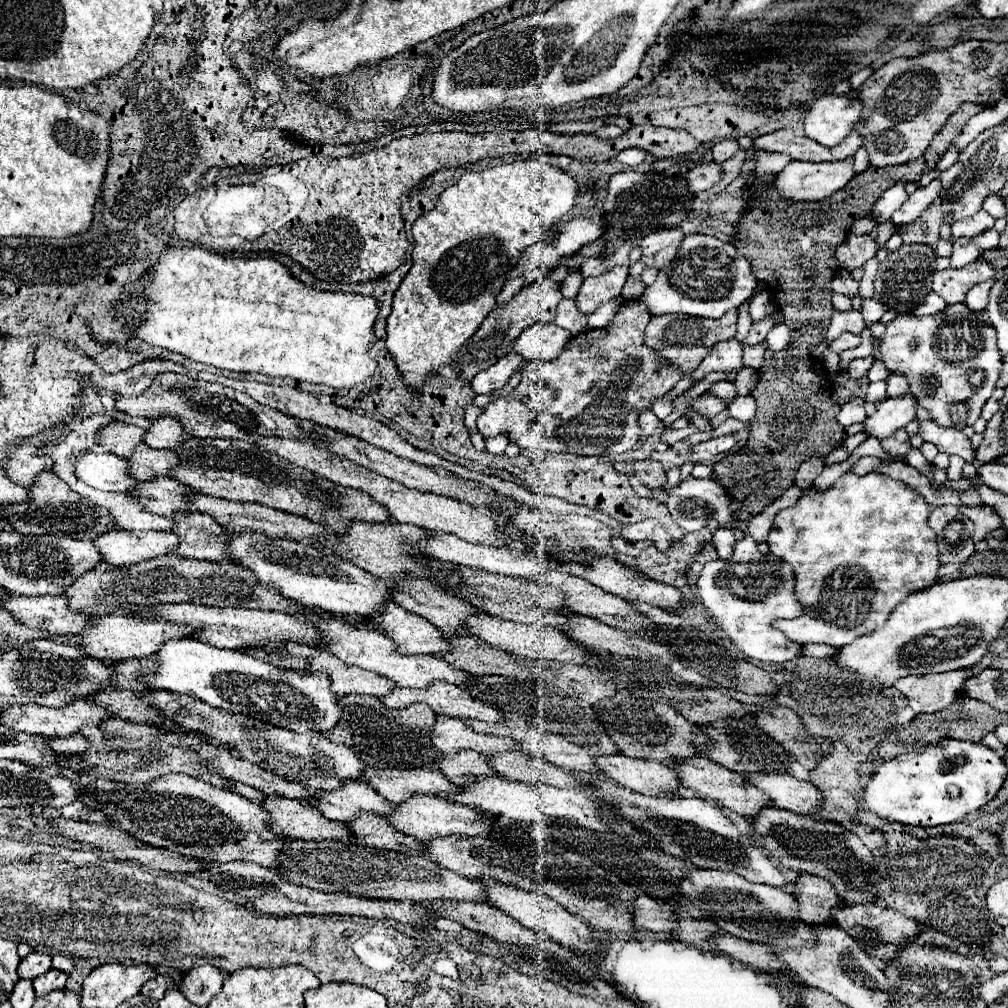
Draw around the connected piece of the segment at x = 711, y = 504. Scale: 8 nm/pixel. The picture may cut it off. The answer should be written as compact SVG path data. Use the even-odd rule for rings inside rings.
M688 476L684 480L680 480L678 486L672 486L672 488L666 488L666 494L668 494L668 500L666 500L666 506L672 514L672 518L676 520L676 524L684 530L684 532L694 532L694 530L700 530L706 520L714 518L718 520L720 524L726 524L726 522L732 522L732 514L740 508L738 502L734 502L718 482L710 480L710 478L694 478L694 476Z

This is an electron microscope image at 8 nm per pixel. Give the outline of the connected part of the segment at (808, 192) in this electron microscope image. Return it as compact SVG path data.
M854 158L840 162L798 162L792 160L774 178L772 188L790 202L818 202L844 188L854 176Z

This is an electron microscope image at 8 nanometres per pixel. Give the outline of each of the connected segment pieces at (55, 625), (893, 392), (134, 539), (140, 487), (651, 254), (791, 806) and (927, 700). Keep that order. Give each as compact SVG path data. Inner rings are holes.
M10 596L2 602L2 608L8 610L16 620L26 624L28 628L36 630L46 630L50 634L74 634L82 630L92 614L80 614L80 612L70 612L66 606L66 600L62 596Z
M888 376L888 398L904 396L908 392L908 380L904 376Z
M108 530L94 540L94 546L108 564L124 566L170 554L176 548L176 542L172 532Z
M156 476L156 480L138 482L136 490L132 490L132 496L138 500L138 504L152 512L162 516L174 516L182 510L190 510L184 496L192 490L184 484L178 484L176 480L170 480L166 476Z
M662 228L642 238L640 250L642 250L642 262L644 266L654 266L658 272L668 268L672 260L676 258L676 252L680 248L680 242L684 238L682 228Z
M748 772L742 774L746 784L762 790L776 808L786 808L792 812L814 814L822 804L822 794L810 782L796 780L790 774L764 774Z
M960 668L942 674L908 676L904 680L898 680L896 688L908 698L914 712L934 714L942 708L948 708L956 700L958 692L962 690L962 684L968 678L968 672L970 668Z

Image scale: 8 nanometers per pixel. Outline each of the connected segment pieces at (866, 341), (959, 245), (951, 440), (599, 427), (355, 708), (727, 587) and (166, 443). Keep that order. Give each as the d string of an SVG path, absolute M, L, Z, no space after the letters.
M866 327L862 331L861 337L862 343L860 346L858 346L858 348L844 350L844 352L840 354L840 358L842 358L842 362L840 362L840 368L842 368L842 370L846 370L846 368L848 368L848 362L850 362L850 360L866 357L872 354L872 336L869 327Z
M988 228L982 234L976 234L972 238L956 238L954 242L954 250L952 250L952 268L962 268L974 260L980 258L980 254L984 250L990 248L998 248L998 230L996 228Z
M918 420L920 422L920 430L918 434L926 440L936 444L936 448L940 452L946 454L958 454L962 456L966 462L976 462L976 452L970 444L970 440L956 428L944 428L932 420Z
M634 300L620 306L612 324L602 330L586 330L574 336L564 354L550 362L526 362L520 370L520 384L506 398L498 398L484 406L478 416L478 432L484 438L494 438L506 434L512 444L522 450L540 448L544 452L570 452L576 456L606 456L622 454L634 448L640 438L640 428L636 424L638 414L652 406L652 400L662 398L670 392L684 372L676 372L672 364L656 356L652 348L644 344L644 328L650 320L648 310Z
M344 694L344 696L340 696L338 706L340 706L342 716L336 722L336 726L328 732L328 738L332 742L340 742L340 744L352 748L356 752L356 756L360 756L360 760L364 760L368 766L376 766L376 768L428 768L432 764L432 760L438 758L438 750L432 748L432 742L430 742L430 726L434 724L436 714L426 704L410 704L406 708L394 710L394 708L382 706L376 696Z
M746 534L736 546L730 560L706 562L696 580L700 602L704 604L710 620L732 640L732 644L748 658L786 662L798 656L800 644L788 640L780 630L772 628L774 618L796 618L804 606L794 596L792 570L776 560L772 554L760 554L758 544Z
M156 418L146 430L144 444L152 448L174 448L182 436L180 424L172 418Z

